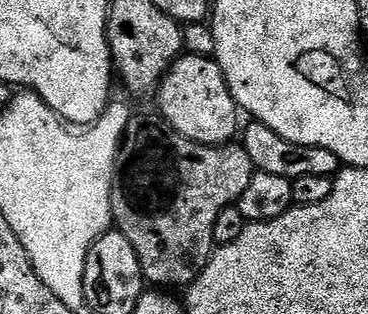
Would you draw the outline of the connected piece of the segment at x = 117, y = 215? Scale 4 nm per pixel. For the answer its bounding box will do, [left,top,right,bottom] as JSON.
[110,117,255,288]

